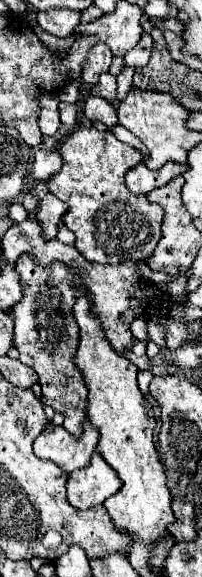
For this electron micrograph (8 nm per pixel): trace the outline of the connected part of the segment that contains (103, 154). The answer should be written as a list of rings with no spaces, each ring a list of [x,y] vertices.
[[[79,127],[65,139],[59,153],[65,165],[47,181],[47,187],[57,199],[69,205],[65,225],[75,233],[79,253],[87,261],[103,265],[149,259],[161,239],[165,211],[125,187],[125,173],[143,161],[141,151],[121,143],[111,131],[101,133],[95,127]]]

